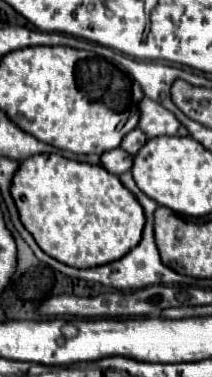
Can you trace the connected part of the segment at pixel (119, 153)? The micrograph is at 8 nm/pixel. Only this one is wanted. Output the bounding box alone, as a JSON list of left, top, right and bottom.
[101,148,133,174]

